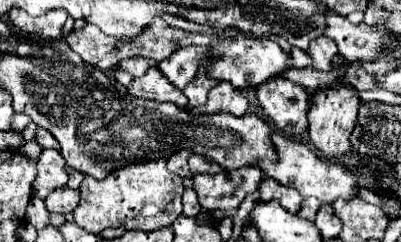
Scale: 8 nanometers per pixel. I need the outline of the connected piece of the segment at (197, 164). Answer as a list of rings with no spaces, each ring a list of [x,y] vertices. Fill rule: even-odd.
[[[195,152],[189,156],[189,170],[191,170],[191,174],[203,174],[203,172],[207,172],[207,174],[217,174],[217,172],[221,172],[223,168],[217,164],[217,162],[213,162],[213,160],[207,160],[205,156],[197,156]]]

